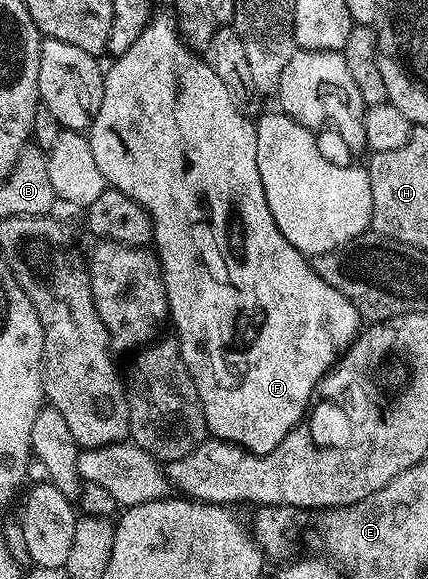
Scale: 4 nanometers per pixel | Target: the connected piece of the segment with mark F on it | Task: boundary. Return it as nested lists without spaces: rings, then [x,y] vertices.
[[[154,16],[139,39],[135,39],[135,43],[131,43],[131,47],[127,47],[127,51],[114,60],[117,62],[110,69],[108,66],[103,99],[95,119],[89,124],[87,136],[91,143],[91,155],[95,155],[95,164],[104,175],[106,186],[119,189],[138,201],[153,220],[152,244],[157,260],[161,262],[161,278],[165,284],[171,325],[173,321],[177,328],[175,340],[181,346],[183,363],[193,376],[195,391],[203,407],[206,430],[214,438],[231,441],[249,453],[263,454],[275,450],[285,435],[302,424],[322,377],[337,364],[339,355],[344,354],[361,333],[363,318],[355,303],[327,284],[313,269],[310,258],[293,247],[283,237],[283,231],[275,227],[275,219],[271,219],[271,207],[267,207],[267,195],[263,195],[259,163],[255,159],[256,124],[245,118],[248,117],[246,110],[237,104],[231,91],[223,87],[223,79],[215,75],[212,64],[208,60],[200,61],[192,52],[196,53],[181,36],[172,16]]]

